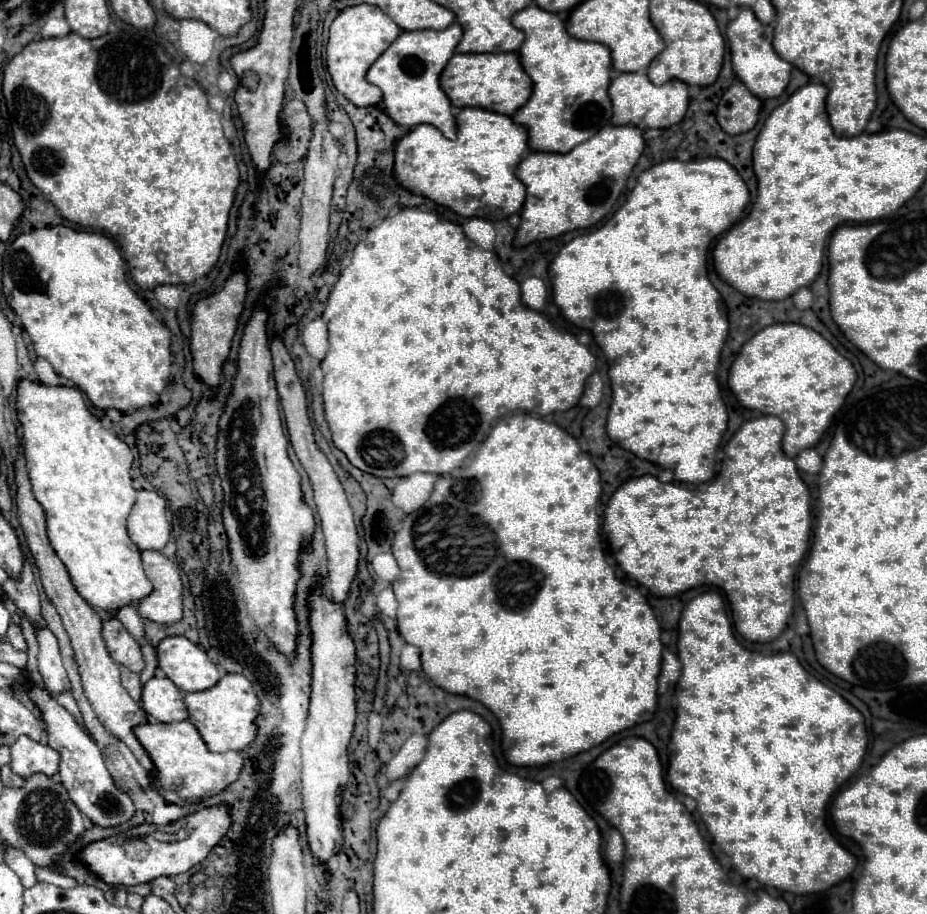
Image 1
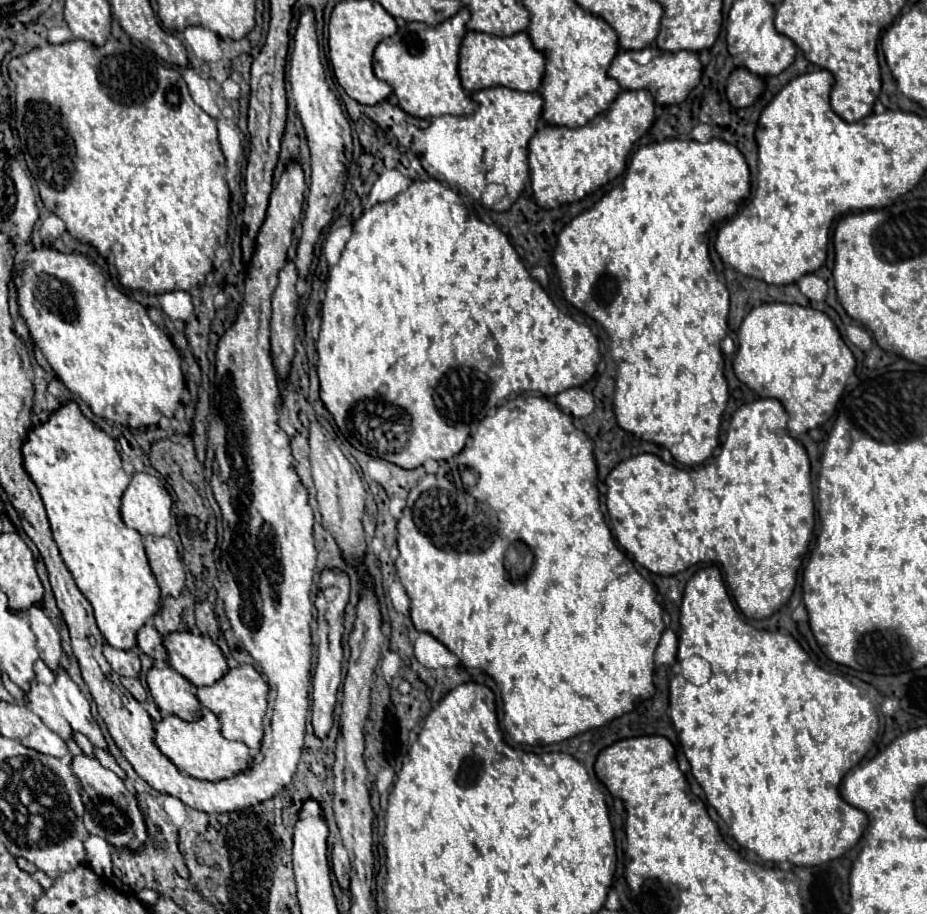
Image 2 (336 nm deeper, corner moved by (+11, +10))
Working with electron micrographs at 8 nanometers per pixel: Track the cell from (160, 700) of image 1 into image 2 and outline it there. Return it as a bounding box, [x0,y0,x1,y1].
[147,668,201,722]

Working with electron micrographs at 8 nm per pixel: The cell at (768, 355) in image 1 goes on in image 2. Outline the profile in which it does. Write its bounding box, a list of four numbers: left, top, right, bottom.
[733,302,855,438]

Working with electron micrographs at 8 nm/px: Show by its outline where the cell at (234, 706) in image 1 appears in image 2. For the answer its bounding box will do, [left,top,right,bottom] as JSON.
[197,664,269,750]

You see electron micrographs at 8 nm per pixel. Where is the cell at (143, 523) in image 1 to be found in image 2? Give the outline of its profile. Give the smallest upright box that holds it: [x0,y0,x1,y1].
[121,472,173,536]

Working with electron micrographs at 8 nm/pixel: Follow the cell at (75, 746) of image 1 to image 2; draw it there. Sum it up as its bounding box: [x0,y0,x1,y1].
[73,754,147,852]

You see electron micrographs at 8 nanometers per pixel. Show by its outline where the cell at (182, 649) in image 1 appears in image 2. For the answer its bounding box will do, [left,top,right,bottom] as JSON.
[163,632,229,686]

